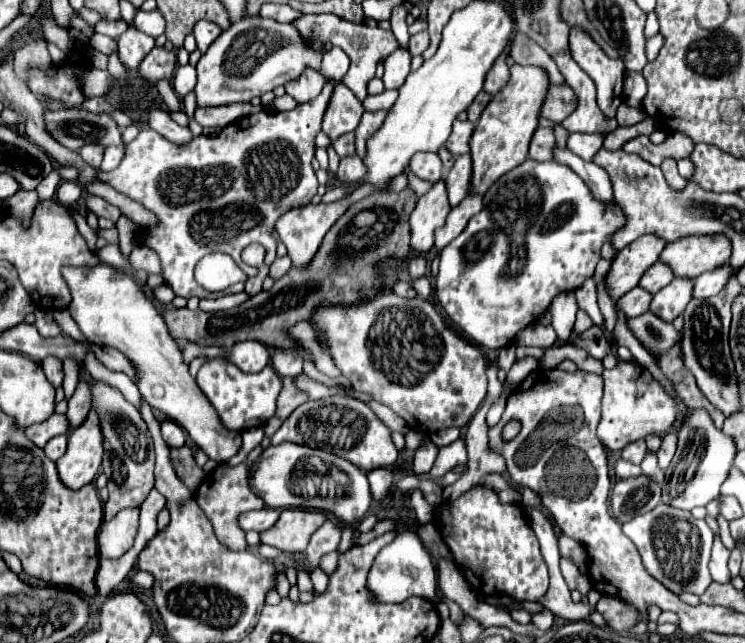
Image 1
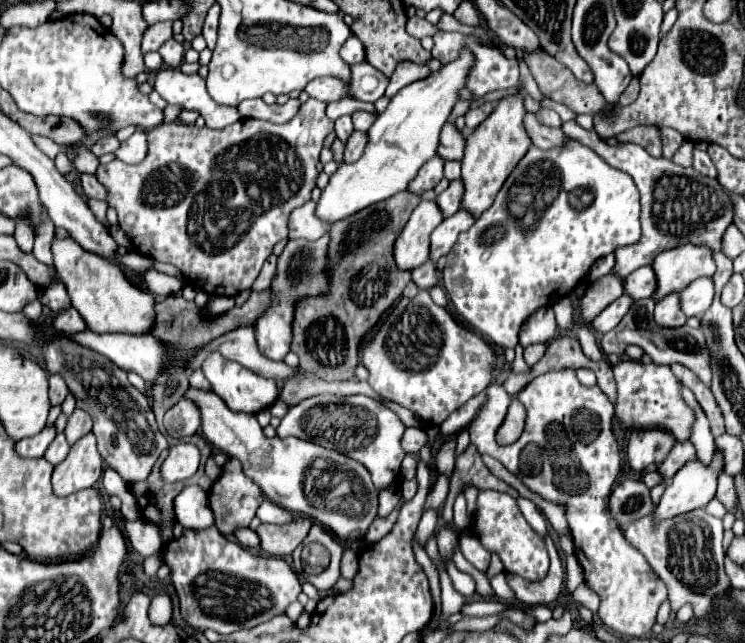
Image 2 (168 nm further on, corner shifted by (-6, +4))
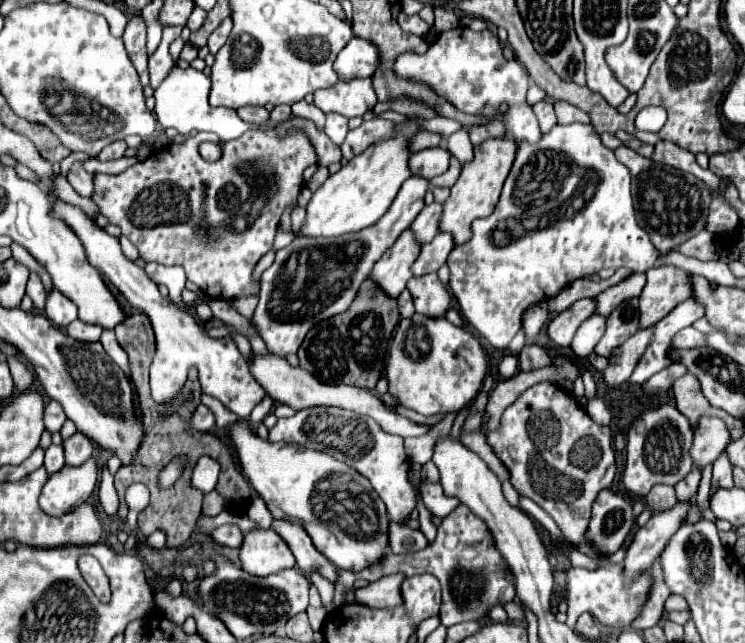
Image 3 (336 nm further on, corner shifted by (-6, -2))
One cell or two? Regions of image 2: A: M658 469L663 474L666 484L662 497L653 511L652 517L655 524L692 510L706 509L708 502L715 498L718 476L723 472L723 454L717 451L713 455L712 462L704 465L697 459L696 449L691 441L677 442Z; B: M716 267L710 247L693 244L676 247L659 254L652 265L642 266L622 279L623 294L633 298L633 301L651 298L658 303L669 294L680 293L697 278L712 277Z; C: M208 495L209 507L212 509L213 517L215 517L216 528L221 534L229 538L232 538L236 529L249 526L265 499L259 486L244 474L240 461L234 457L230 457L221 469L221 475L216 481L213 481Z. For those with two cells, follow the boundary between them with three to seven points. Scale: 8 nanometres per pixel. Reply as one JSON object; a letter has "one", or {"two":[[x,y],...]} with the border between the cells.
{"A":{"two":[[696,460],[688,461],[666,482]]},"B":{"two":[[652,265],[655,276],[655,289],[651,297]]},"C":"one"}

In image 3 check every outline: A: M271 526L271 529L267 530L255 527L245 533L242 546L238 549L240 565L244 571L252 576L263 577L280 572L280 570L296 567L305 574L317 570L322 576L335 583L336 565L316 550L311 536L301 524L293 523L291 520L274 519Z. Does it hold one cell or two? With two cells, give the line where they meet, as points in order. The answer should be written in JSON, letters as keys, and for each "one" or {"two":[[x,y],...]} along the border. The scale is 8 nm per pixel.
{"A":{"two":[[271,529],[291,549],[296,566]]}}

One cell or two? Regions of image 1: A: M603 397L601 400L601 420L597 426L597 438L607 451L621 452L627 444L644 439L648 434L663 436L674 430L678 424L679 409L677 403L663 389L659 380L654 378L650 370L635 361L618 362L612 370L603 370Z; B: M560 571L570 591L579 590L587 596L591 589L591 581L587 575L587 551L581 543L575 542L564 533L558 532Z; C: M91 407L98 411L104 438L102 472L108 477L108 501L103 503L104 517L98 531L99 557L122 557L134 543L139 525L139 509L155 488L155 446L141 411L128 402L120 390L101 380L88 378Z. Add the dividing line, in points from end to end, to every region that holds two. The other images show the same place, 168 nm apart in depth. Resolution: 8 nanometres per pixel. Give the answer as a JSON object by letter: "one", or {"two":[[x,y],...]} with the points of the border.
{"A":"one","B":{"two":[[561,557],[564,556],[572,560],[578,570],[586,575]]},"C":{"two":[[138,509],[136,507],[121,509],[107,521],[103,521]]}}

